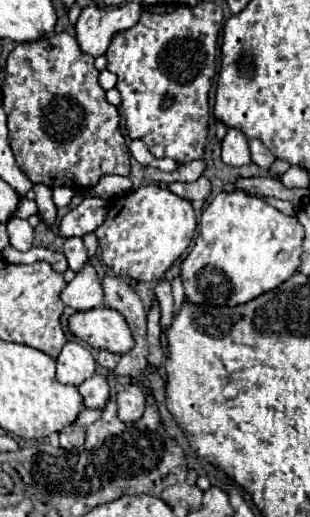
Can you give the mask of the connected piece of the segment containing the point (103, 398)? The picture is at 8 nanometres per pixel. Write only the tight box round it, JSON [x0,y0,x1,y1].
[79,374,111,408]

